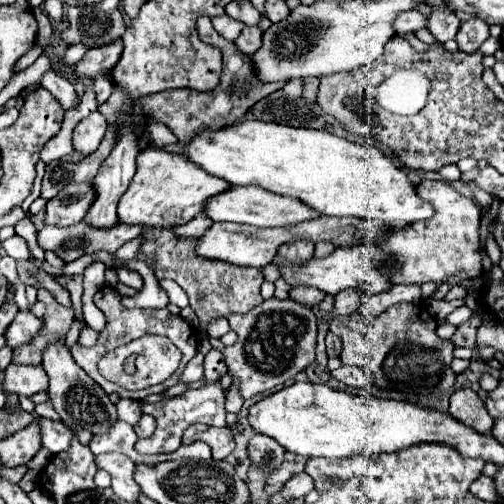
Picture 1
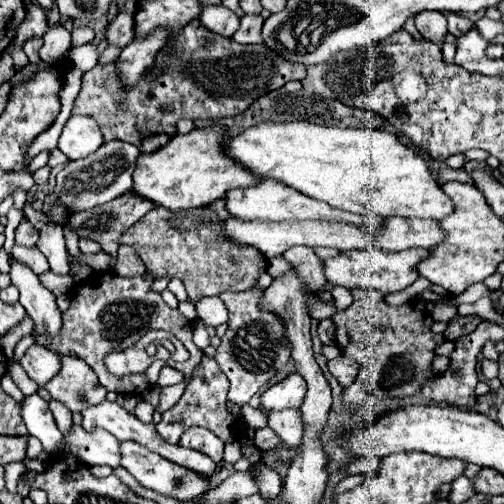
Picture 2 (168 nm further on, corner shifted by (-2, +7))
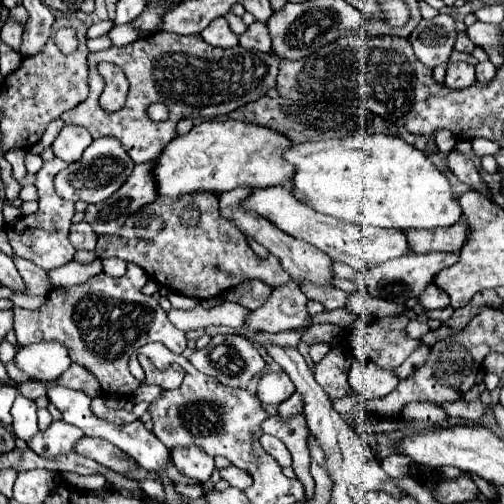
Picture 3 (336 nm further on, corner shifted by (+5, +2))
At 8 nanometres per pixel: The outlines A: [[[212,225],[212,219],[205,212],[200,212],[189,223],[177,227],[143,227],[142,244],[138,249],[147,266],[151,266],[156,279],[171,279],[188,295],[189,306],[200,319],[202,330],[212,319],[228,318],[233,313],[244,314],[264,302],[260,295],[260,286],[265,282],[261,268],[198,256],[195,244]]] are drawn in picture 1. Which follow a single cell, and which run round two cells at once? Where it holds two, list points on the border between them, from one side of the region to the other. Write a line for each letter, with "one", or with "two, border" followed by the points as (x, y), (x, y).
A: two, border (173, 228), (173, 231), (178, 235), (183, 237), (196, 236), (198, 238)

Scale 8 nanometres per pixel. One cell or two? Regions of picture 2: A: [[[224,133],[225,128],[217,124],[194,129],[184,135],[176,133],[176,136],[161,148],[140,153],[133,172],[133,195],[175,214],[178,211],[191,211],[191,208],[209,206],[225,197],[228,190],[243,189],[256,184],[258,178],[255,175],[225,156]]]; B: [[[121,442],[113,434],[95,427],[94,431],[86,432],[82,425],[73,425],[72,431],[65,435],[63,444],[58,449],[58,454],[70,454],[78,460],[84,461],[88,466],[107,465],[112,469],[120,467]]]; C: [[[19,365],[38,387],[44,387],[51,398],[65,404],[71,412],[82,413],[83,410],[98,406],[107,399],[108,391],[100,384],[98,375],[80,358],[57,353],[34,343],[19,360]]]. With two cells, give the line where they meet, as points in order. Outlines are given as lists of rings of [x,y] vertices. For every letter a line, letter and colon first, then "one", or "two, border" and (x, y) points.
A: one
B: one
C: two, border (59, 353), (59, 369), (42, 386)

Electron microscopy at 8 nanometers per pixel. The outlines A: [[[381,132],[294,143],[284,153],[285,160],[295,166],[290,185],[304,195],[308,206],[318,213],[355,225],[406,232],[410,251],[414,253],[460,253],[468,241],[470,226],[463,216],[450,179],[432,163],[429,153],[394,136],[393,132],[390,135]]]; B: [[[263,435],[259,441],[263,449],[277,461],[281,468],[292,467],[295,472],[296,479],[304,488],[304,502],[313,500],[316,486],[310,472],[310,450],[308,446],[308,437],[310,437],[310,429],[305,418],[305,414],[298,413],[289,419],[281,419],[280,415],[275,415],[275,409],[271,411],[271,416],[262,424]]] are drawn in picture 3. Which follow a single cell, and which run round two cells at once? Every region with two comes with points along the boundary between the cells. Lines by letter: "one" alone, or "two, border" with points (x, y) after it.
A: two, border (463, 218), (448, 227), (430, 229), (411, 228), (406, 232)
B: two, border (264, 434), (273, 434), (285, 445), (291, 455), (290, 465)

